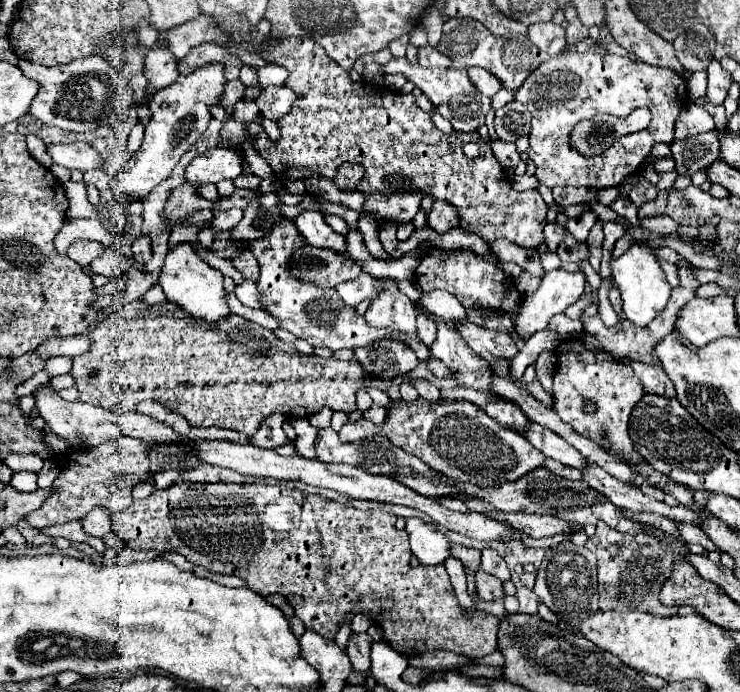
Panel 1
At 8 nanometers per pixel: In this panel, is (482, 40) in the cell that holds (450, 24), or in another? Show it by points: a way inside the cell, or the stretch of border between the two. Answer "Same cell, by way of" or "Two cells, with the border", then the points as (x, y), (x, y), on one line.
Same cell, by way of (466, 31)

